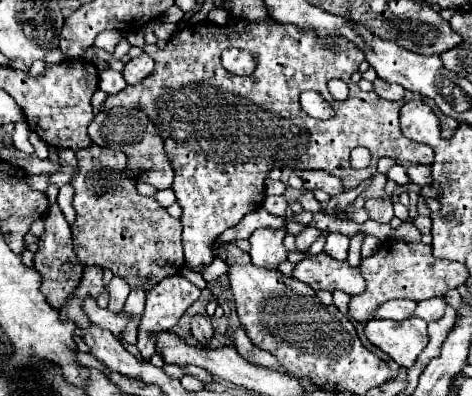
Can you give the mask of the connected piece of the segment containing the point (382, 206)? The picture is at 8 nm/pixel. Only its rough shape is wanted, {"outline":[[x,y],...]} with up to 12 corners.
{"outline":[[382,198],[368,200],[364,210],[370,220],[390,222],[394,218],[392,202]]}

